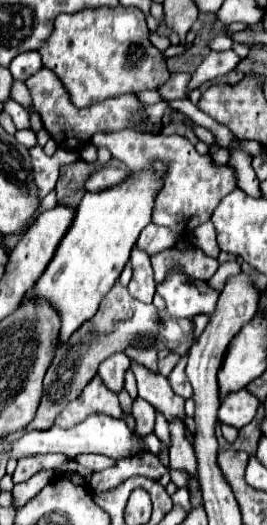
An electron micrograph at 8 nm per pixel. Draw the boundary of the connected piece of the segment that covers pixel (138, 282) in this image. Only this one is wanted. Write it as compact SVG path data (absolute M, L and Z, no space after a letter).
M133 249L131 253L131 265L133 265L133 279L129 283L129 293L135 299L151 303L155 294L153 283L153 269L149 267L149 255L145 251Z

